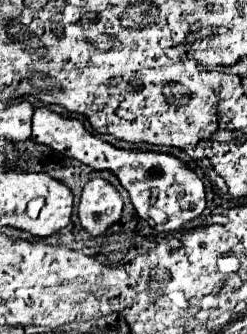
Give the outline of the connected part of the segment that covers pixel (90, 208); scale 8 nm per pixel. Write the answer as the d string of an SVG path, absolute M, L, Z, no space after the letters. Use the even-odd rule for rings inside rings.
M92 178L80 196L78 218L82 228L92 236L104 234L106 228L120 220L122 198L118 190L104 178Z

